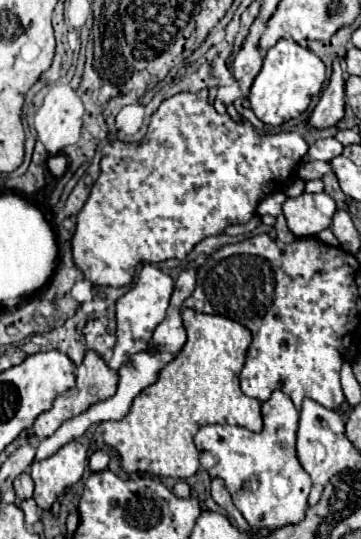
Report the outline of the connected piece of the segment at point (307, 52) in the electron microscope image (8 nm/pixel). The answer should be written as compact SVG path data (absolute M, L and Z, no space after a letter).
M280 40L266 52L262 70L250 88L248 100L252 104L254 114L264 124L280 126L300 116L310 106L312 96L316 96L322 90L324 80L326 80L326 66L310 48L302 48L294 40Z

